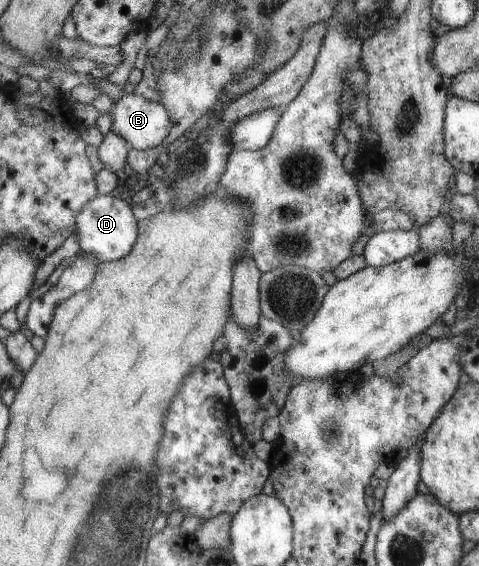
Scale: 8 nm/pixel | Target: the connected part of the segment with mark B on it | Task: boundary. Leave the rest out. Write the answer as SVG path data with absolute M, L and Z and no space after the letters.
M133 93L123 95L116 101L113 108L113 131L119 133L135 149L152 149L160 144L170 134L171 117L165 105L150 102L143 96Z

